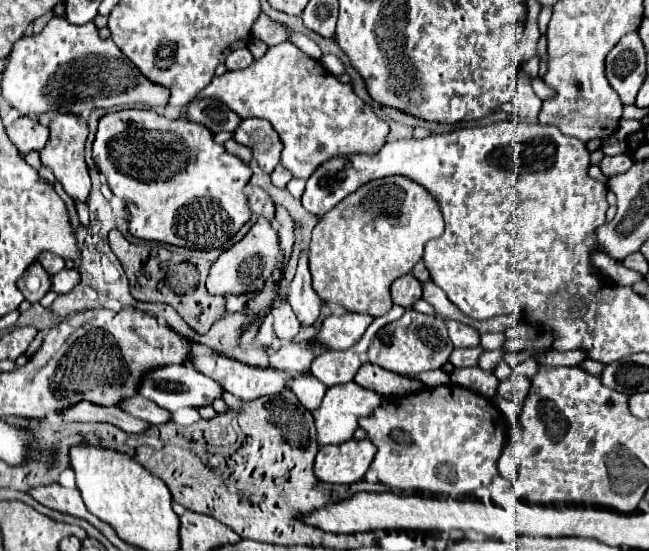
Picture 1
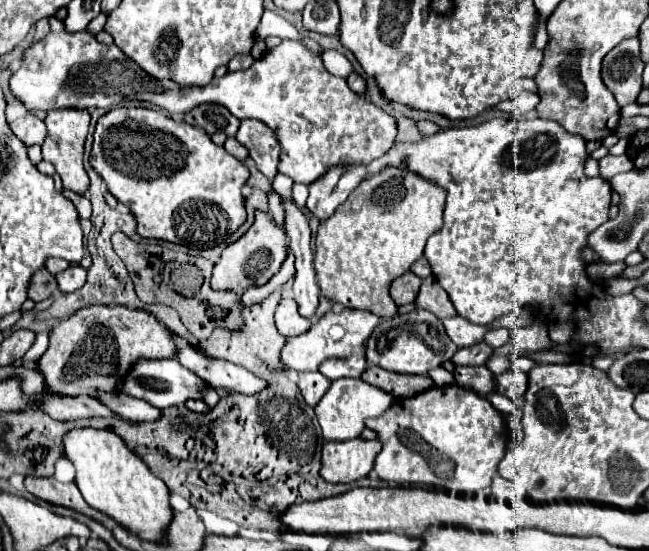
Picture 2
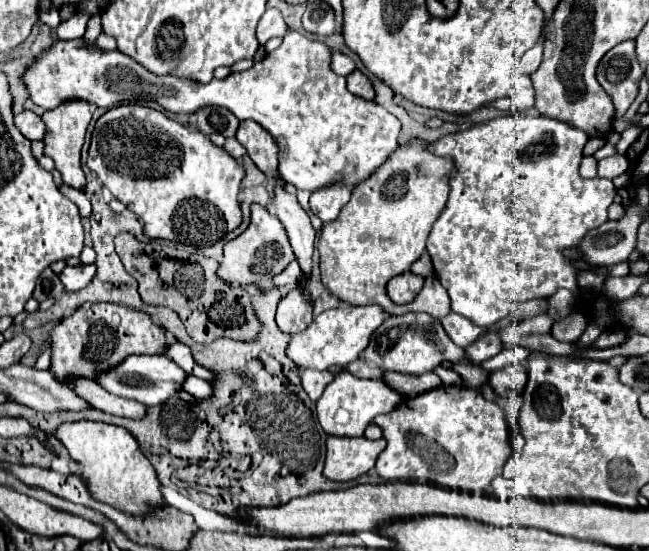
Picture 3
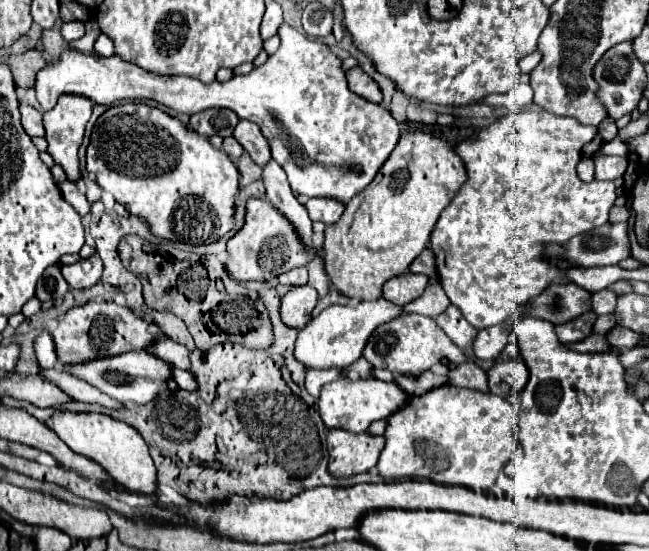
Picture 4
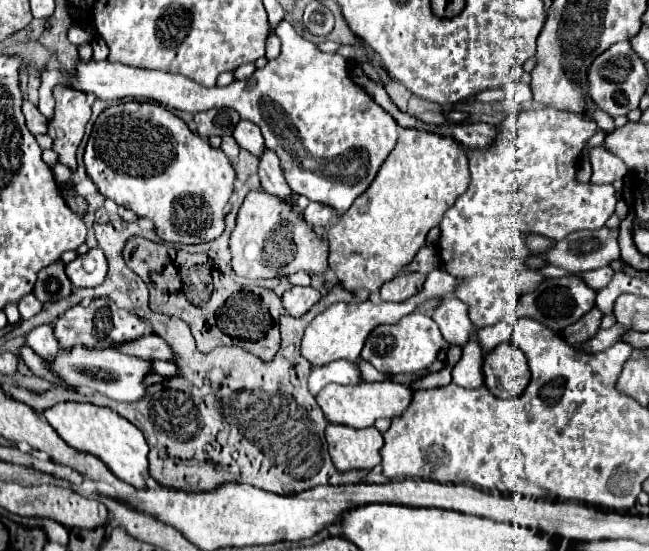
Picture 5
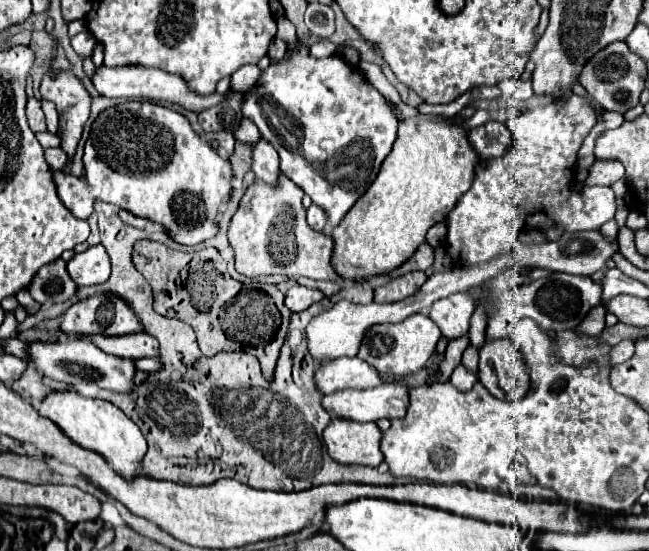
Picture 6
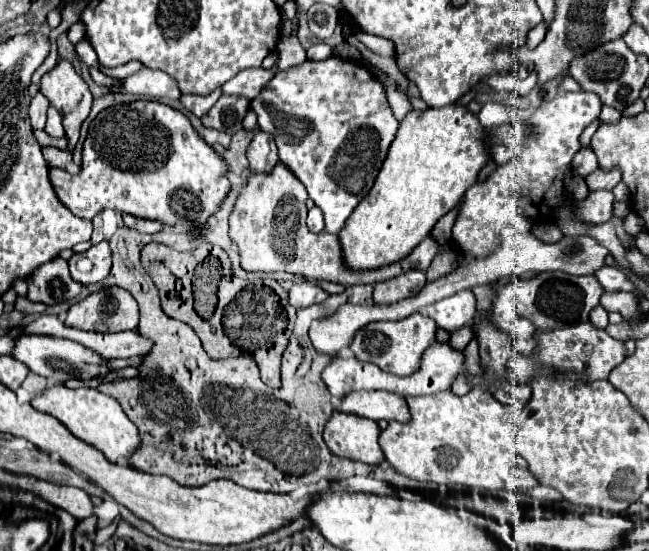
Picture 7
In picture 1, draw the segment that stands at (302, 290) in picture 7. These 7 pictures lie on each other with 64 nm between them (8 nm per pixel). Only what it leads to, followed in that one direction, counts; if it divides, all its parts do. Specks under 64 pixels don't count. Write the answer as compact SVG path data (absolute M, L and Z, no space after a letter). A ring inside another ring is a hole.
M286 300L278 302L278 306L274 306L272 316L274 316L274 332L284 342L290 342L302 328L296 314L290 310L290 302L286 302Z

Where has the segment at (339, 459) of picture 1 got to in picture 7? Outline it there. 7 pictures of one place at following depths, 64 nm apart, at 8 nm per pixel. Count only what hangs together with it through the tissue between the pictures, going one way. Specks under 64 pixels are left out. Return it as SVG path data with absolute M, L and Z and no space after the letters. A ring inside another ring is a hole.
M334 410L324 428L324 440L332 454L366 464L380 464L384 460L378 436L380 428L374 420L358 418L356 414L346 414L340 410Z

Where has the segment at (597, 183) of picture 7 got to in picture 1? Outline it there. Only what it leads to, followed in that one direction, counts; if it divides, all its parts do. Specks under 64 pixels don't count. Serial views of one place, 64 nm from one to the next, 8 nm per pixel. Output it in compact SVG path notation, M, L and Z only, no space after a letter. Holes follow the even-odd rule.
M620 154L620 156L604 156L602 162L600 162L600 170L606 178L610 176L616 176L616 174L622 174L626 170L630 170L632 166L632 158L626 156L626 154Z

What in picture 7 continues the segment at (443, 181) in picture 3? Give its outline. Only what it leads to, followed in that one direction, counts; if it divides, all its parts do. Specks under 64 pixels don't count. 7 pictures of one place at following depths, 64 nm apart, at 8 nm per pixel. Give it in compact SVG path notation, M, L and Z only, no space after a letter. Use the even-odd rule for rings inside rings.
M462 104L410 110L400 122L398 134L388 150L388 156L380 168L372 190L358 204L354 214L348 218L344 230L340 232L346 264L354 270L370 270L408 256L430 234L434 224L462 200L466 190L476 184L478 172L492 162L490 144L490 134L480 124L478 114L472 114Z

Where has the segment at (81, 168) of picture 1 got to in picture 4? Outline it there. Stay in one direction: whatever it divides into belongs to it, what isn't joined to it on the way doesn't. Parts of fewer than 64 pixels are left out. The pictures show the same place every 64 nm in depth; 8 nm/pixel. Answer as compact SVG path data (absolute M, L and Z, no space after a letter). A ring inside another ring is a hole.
M62 94L62 98L58 98L58 104L50 110L44 112L44 128L46 128L46 140L48 140L48 152L52 154L54 162L60 164L66 174L68 180L76 182L80 178L80 168L78 168L78 148L82 144L84 138L84 128L90 120L92 114L92 102L82 98L80 94Z

